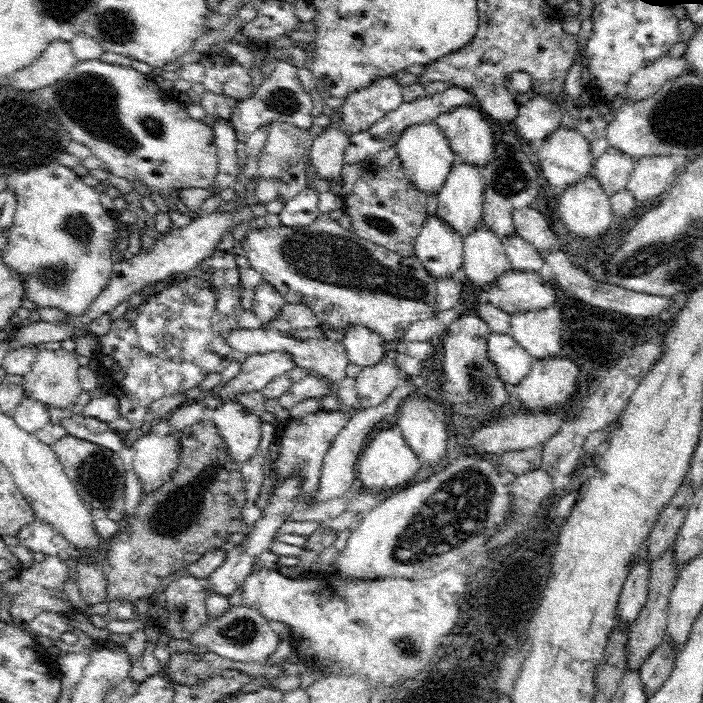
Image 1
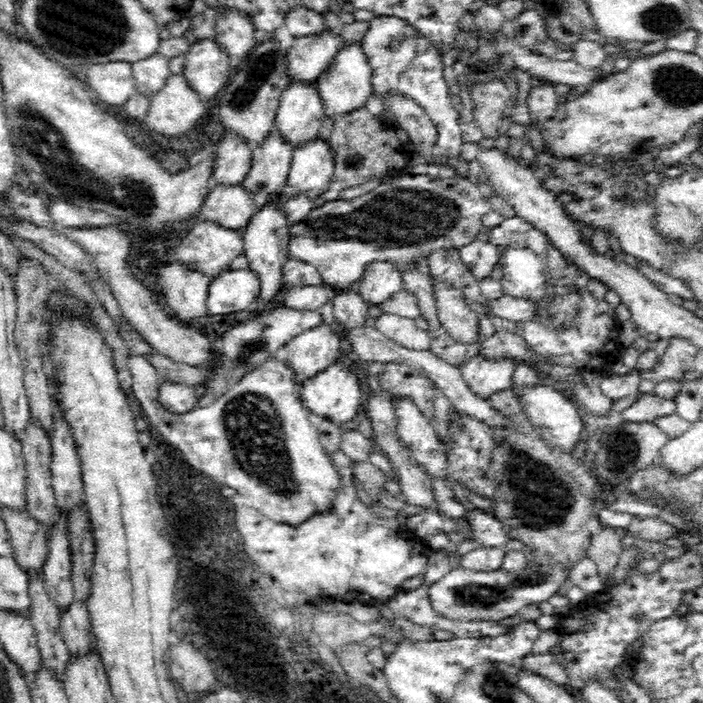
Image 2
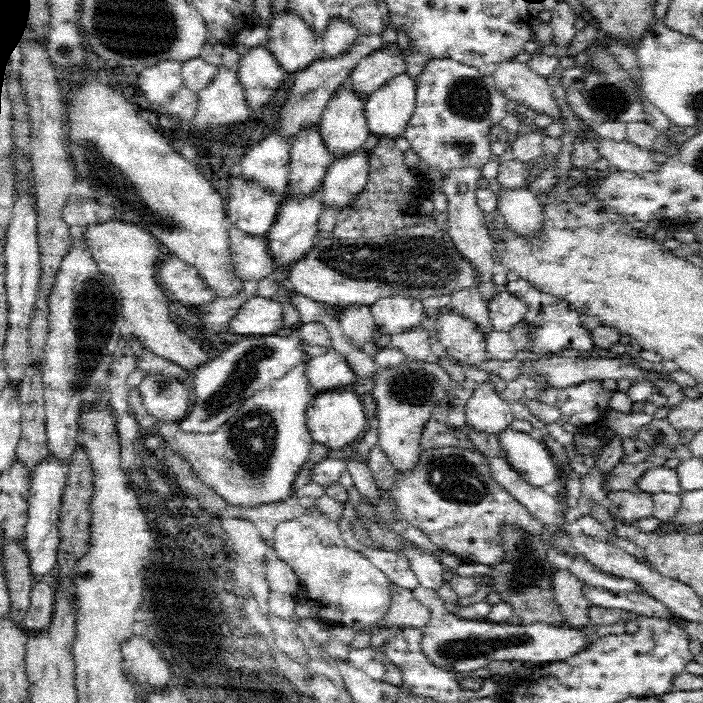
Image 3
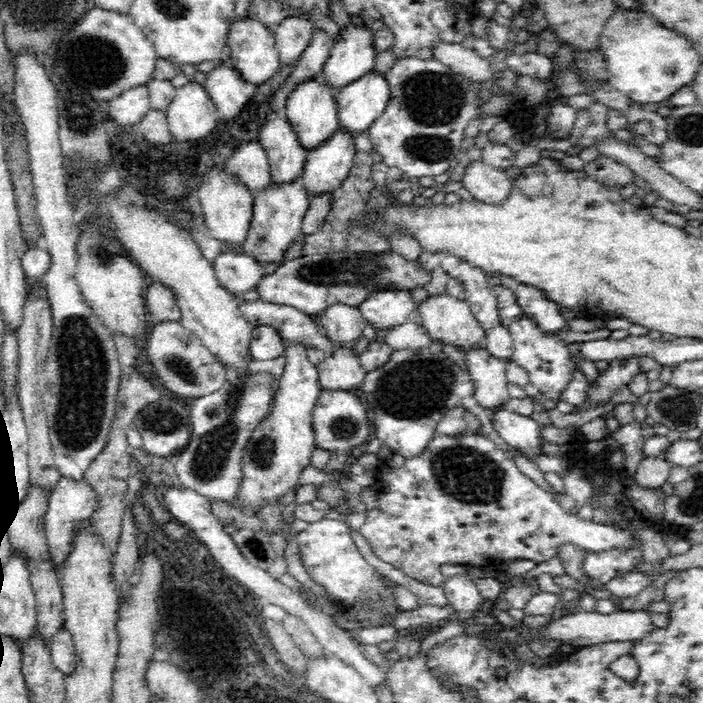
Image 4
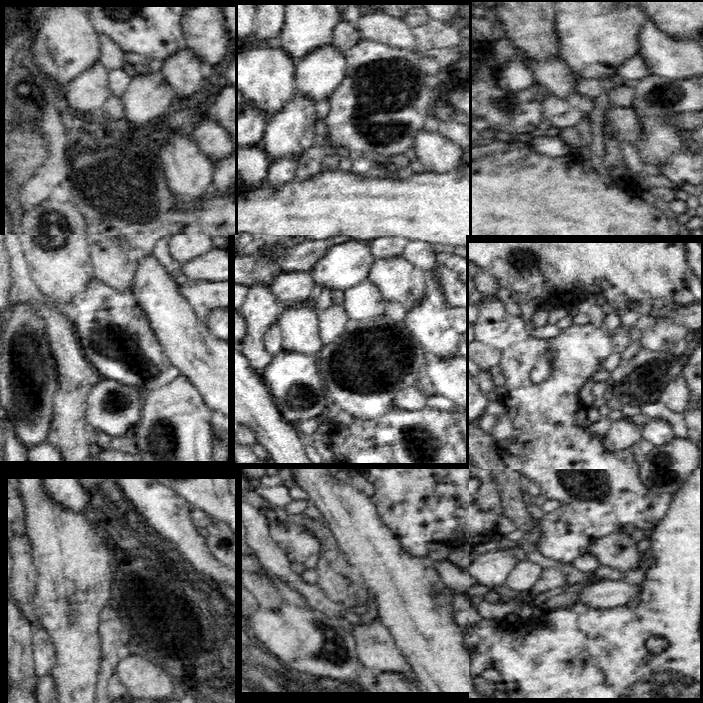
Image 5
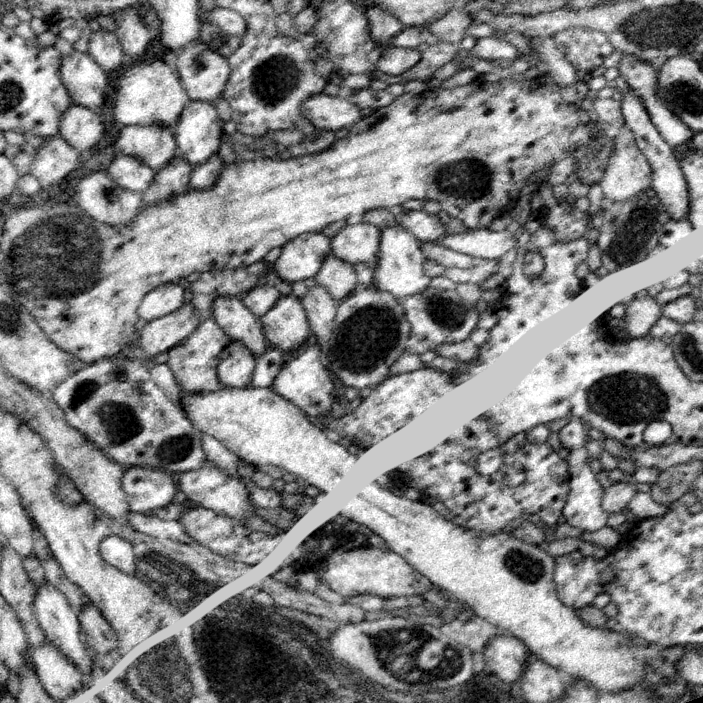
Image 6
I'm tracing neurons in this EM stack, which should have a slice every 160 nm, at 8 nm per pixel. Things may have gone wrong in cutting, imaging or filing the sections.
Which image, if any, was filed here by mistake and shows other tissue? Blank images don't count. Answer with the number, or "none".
none

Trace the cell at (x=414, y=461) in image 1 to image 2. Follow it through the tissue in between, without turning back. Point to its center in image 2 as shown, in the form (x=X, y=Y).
(x=335, y=395)

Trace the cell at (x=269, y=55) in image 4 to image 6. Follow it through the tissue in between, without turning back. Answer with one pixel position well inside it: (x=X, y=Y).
(x=86, y=82)

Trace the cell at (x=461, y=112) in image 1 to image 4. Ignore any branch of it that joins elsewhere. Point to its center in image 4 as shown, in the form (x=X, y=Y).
(x=354, y=54)

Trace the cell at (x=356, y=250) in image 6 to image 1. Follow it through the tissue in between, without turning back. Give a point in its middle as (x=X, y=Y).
(x=257, y=370)

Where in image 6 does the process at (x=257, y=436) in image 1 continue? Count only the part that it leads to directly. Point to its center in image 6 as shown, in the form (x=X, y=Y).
(x=400, y=269)

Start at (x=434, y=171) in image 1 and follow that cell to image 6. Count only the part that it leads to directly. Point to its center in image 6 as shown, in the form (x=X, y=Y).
(x=203, y=73)

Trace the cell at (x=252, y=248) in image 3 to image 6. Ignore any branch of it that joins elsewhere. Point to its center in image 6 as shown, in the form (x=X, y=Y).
(x=161, y=300)

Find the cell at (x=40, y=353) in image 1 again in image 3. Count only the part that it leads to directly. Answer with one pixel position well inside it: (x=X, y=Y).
(x=694, y=415)

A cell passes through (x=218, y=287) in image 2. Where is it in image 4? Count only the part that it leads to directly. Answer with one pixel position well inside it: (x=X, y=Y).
(x=266, y=344)

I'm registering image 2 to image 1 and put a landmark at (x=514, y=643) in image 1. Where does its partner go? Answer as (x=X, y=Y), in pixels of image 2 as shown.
(x=180, y=572)

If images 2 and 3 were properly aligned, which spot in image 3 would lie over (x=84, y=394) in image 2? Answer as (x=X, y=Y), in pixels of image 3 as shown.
(x=85, y=398)

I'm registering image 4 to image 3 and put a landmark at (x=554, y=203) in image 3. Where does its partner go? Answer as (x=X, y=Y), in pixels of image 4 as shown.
(x=532, y=196)

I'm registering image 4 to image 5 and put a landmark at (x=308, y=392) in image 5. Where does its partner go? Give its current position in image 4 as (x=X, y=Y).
(x=349, y=410)

